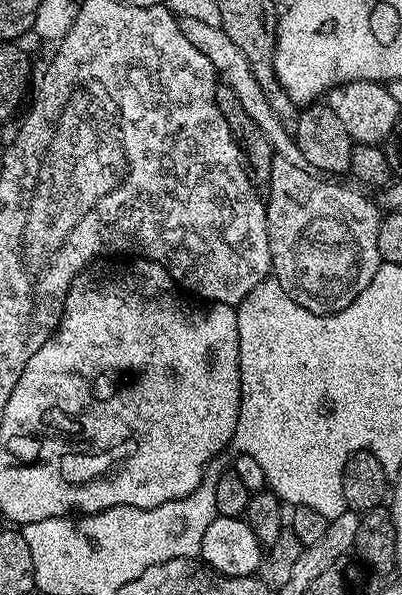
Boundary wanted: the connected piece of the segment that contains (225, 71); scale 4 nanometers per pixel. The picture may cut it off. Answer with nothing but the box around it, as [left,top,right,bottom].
[178,18,302,164]

